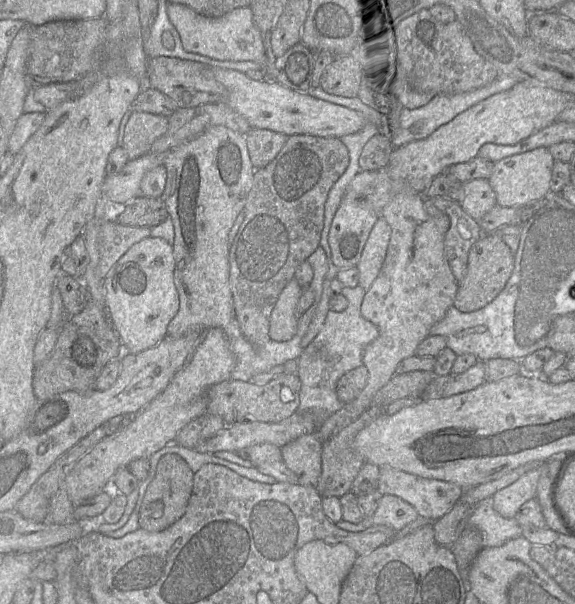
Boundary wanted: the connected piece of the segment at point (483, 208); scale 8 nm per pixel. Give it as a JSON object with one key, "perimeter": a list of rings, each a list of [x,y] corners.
{"perimeter":[[[475,179],[462,184],[460,206],[474,220],[480,220],[496,205],[496,195],[488,180]]]}

